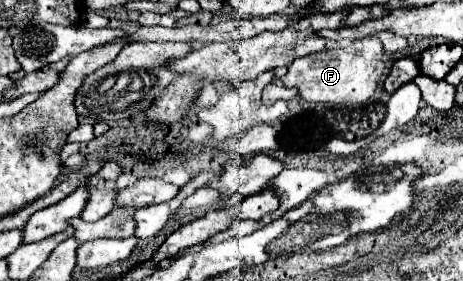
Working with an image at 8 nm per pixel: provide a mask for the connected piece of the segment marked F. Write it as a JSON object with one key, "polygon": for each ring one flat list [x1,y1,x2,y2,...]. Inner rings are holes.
{"polygon":[[372,36,348,42,340,48,322,50,294,60,288,66,288,72,282,76,282,84,286,88,298,88,300,96,308,102,334,102,360,108,372,100,382,74,384,74,382,42,378,40,378,36]]}

